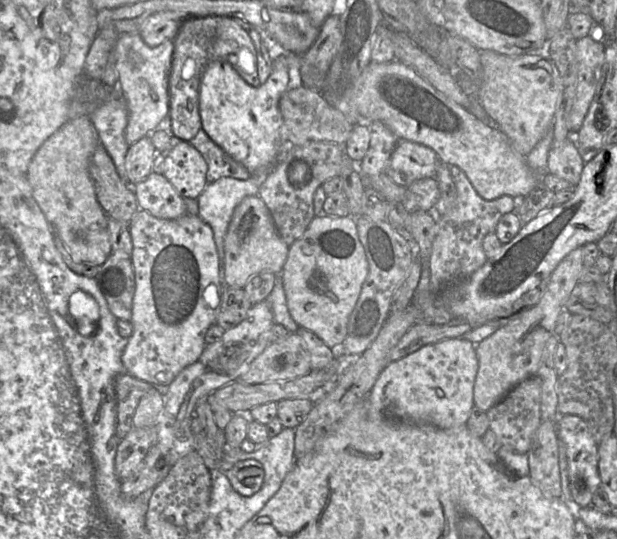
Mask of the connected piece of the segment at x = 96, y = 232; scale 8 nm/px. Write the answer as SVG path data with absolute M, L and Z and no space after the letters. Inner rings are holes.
M90 115L67 121L54 132L31 159L27 179L33 196L74 260L101 266L113 252L108 231L108 215L100 206L90 175L91 156L99 145Z

